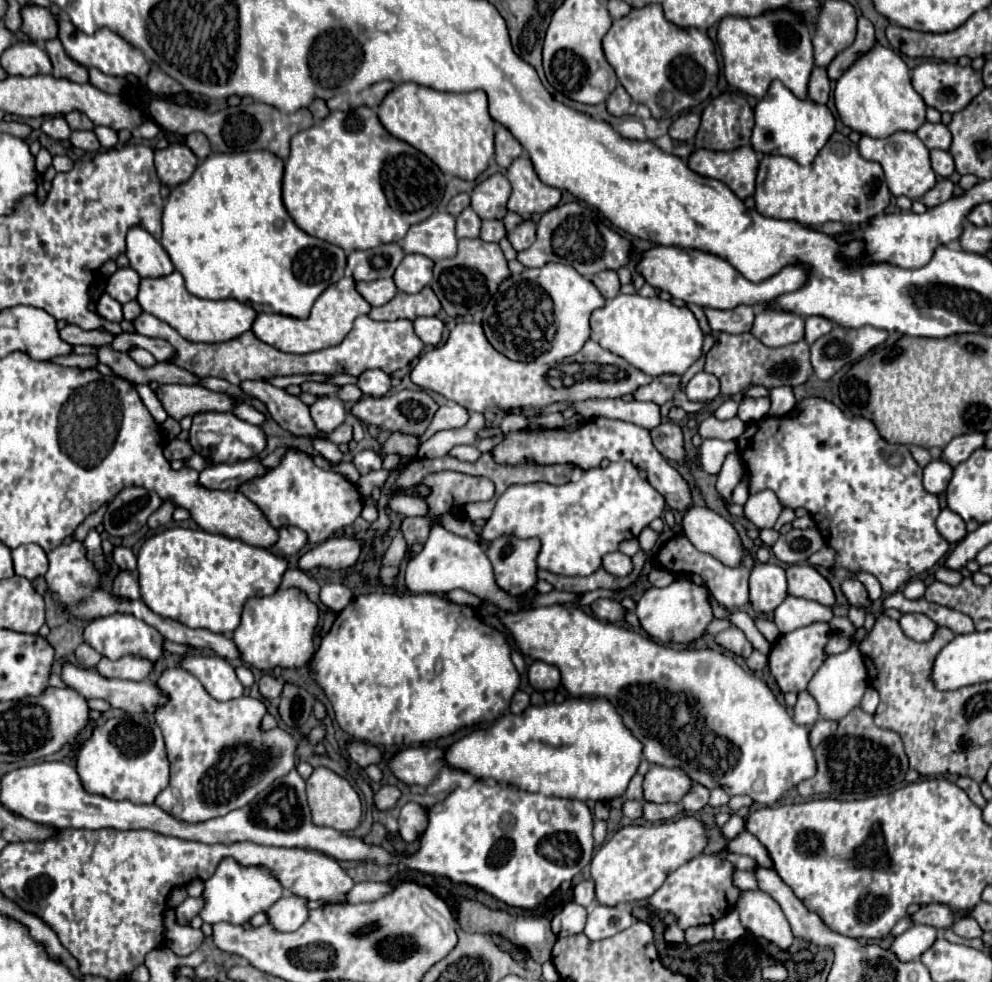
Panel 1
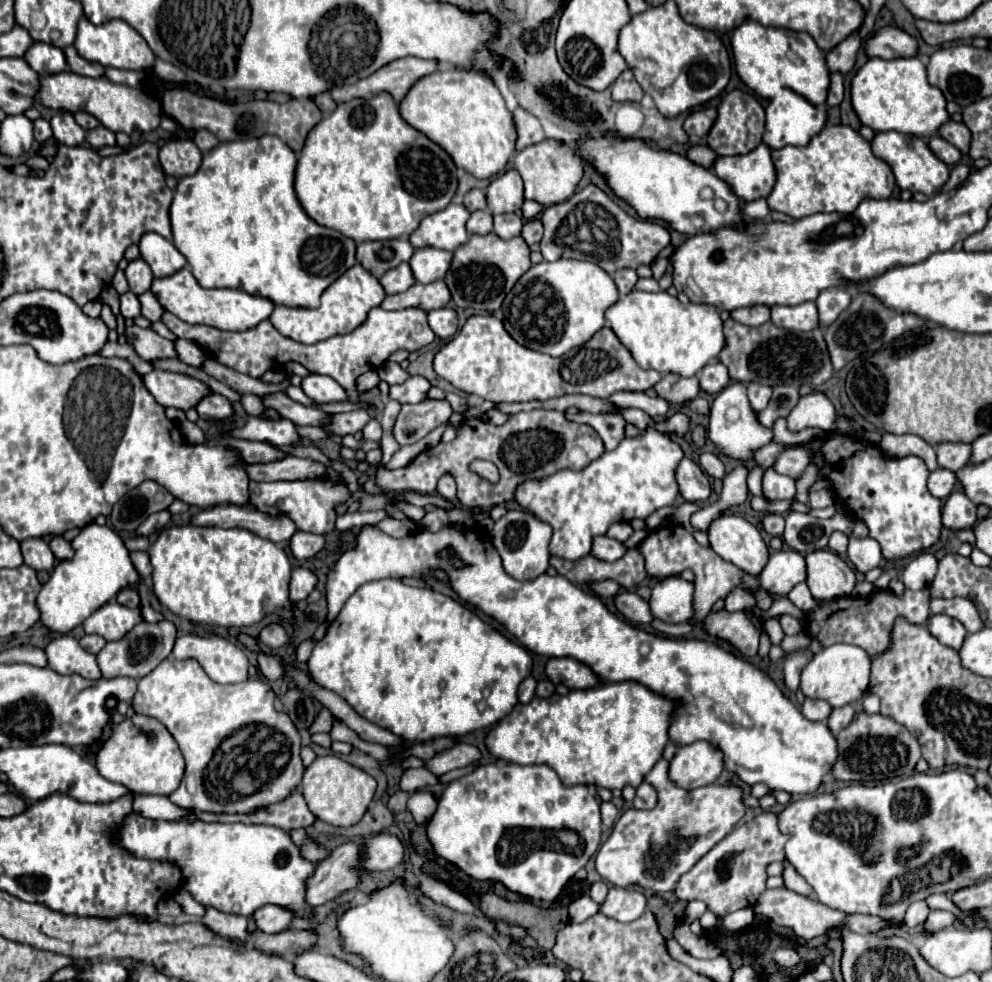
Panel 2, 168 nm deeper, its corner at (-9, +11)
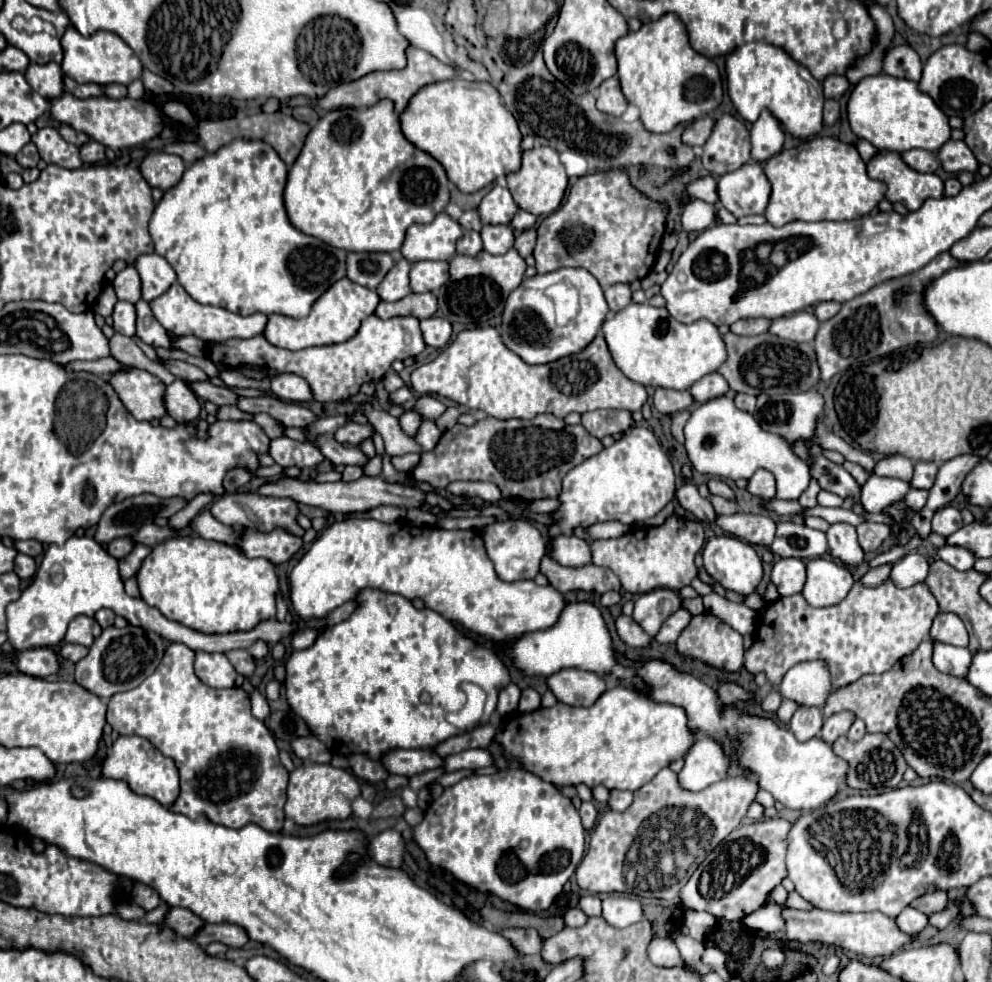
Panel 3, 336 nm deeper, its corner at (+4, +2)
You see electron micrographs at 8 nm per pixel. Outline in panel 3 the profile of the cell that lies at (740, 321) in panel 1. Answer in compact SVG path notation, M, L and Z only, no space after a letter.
M749 318L749 320L739 320L731 324L731 332L741 334L741 336L757 336L767 332L771 326L771 320L767 318Z

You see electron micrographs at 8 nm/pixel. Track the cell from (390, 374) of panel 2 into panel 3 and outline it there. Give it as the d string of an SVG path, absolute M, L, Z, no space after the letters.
M389 370L387 374L385 374L385 388L387 388L387 392L395 392L397 388L401 388L405 382L401 380L401 376L395 372L395 370Z

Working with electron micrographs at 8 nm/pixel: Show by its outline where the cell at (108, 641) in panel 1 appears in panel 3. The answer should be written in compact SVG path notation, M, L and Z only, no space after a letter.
M77 616L65 634L65 642L81 644L81 646L91 646L91 642L101 634L101 626L87 616Z

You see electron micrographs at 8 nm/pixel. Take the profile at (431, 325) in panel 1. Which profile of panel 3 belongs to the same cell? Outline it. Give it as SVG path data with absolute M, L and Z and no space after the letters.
M431 316L431 318L421 322L421 332L423 332L423 338L425 338L427 346L445 348L453 330L451 330L449 320L439 318L439 316Z

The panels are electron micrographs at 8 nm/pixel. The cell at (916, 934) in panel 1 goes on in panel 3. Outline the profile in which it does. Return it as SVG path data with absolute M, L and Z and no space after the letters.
M949 900L949 904L941 910L941 912L935 912L933 916L929 916L929 924L943 930L945 926L949 926L955 918L959 916L959 902L953 902Z

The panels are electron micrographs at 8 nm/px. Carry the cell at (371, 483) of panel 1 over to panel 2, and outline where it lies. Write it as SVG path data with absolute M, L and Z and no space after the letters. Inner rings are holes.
M534 409L528 413L510 415L504 425L492 425L484 419L468 419L462 423L460 433L450 443L438 443L422 451L412 463L400 469L376 467L376 485L388 491L416 491L416 493L436 493L436 483L442 475L452 475L458 485L458 501L468 509L492 509L494 505L504 505L514 499L514 489L526 479L542 479L558 469L584 469L596 457L604 453L604 443L598 433L588 425L578 425L568 421L564 413ZM486 459L492 461L500 471L500 481L496 485L476 477L468 469L470 461Z

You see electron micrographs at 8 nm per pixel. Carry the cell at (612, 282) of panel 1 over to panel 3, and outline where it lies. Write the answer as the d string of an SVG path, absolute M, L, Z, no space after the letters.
M627 284L609 286L605 290L605 300L607 300L611 312L619 312L619 310L623 310L631 302L631 288Z

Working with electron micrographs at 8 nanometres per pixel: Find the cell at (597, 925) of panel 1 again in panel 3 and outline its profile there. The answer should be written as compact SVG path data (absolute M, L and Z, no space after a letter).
M605 896L603 898L603 918L611 922L611 926L625 928L643 920L641 902L625 896Z

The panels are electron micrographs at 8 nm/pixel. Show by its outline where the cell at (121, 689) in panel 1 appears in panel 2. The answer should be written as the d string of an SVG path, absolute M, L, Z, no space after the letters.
M62 635L54 639L46 647L46 655L48 655L48 665L60 675L78 673L84 679L92 679L92 681L102 679L96 655L80 647L80 643L70 635Z

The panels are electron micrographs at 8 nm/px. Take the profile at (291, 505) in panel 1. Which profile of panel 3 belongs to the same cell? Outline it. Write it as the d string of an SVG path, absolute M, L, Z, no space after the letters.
M223 494L211 504L211 514L227 526L255 528L259 532L267 532L273 528L285 528L285 530L291 530L291 534L295 536L303 536L303 528L295 522L299 510L291 498L269 498L261 494Z

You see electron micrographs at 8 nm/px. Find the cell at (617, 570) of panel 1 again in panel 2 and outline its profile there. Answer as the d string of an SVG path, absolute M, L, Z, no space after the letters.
M596 537L594 545L592 545L592 555L594 557L600 557L602 561L616 561L616 559L622 559L626 555L626 545L616 541L616 539L610 539L610 537Z

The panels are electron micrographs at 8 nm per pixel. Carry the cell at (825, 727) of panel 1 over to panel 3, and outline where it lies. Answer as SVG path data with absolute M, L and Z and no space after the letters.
M843 710L839 714L833 714L825 720L823 724L823 730L821 730L821 738L827 742L827 744L833 744L839 736L845 736L847 730L851 728L855 720L855 714L849 712L849 710Z

